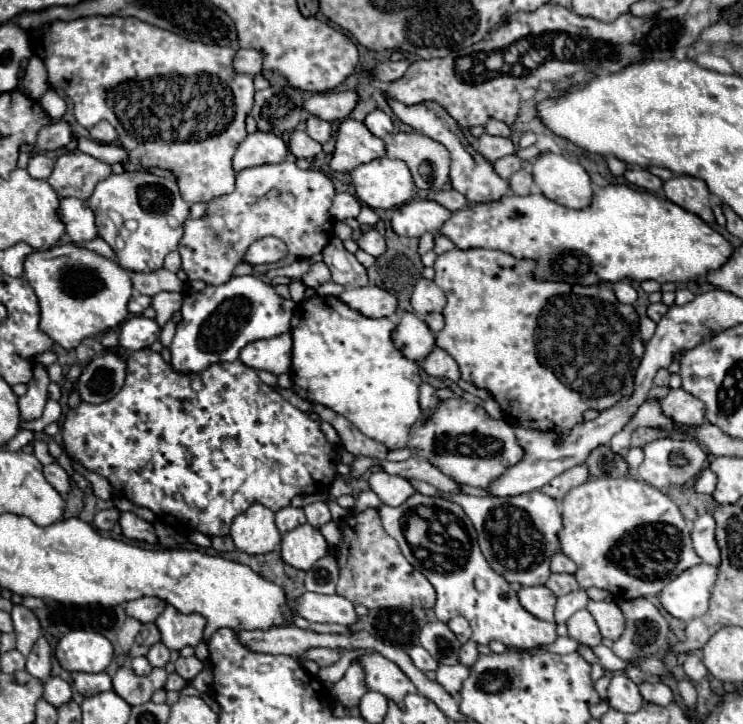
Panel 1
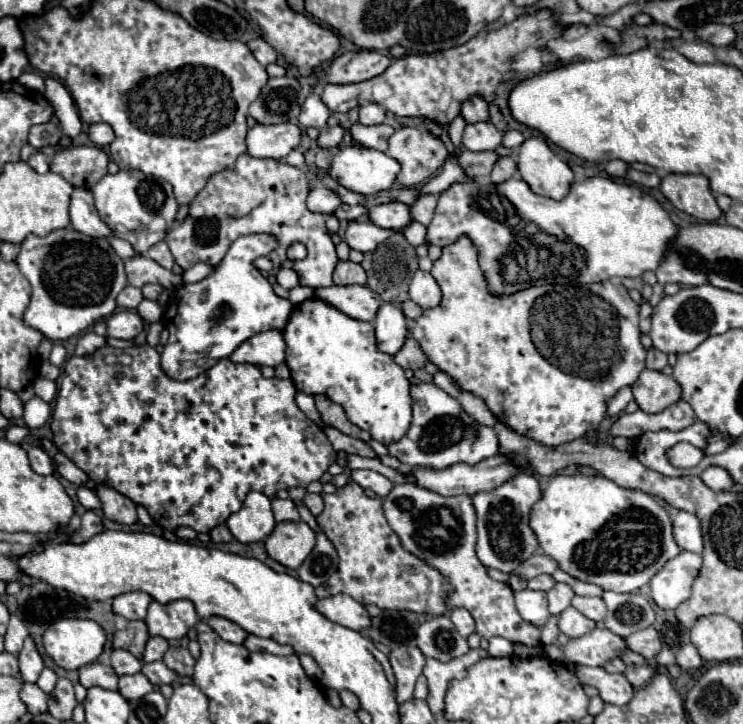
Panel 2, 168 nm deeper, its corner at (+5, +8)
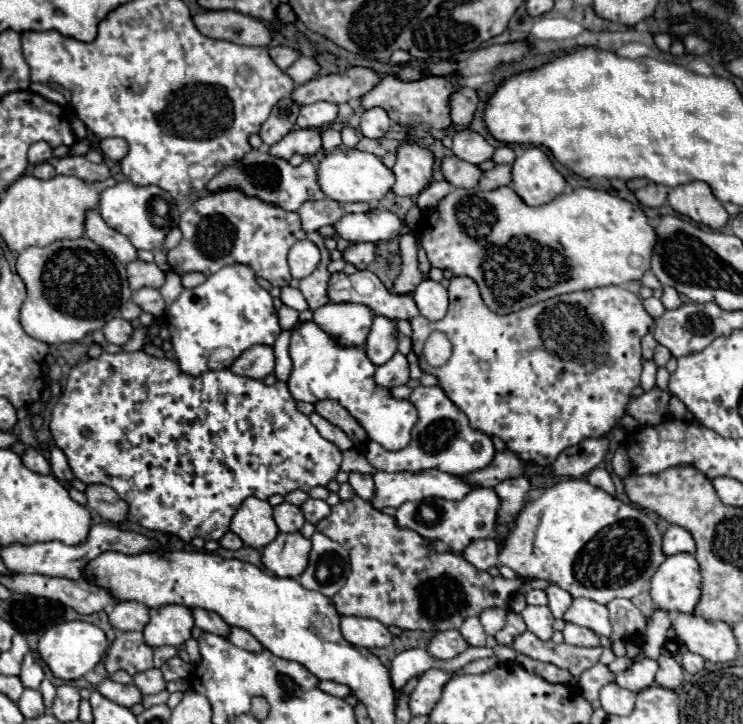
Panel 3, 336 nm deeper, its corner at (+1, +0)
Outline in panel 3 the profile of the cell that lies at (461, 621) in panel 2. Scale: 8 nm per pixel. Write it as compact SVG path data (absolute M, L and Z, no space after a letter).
M466 618L464 624L460 626L460 634L466 638L470 646L486 646L486 634L480 624L480 618Z

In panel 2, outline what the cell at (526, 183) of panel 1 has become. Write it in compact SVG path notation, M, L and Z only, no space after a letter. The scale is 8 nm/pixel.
M502 156L496 164L494 164L494 170L492 170L492 182L500 184L500 182L506 182L508 178L516 176L518 172L518 166L516 166L516 160L512 156Z

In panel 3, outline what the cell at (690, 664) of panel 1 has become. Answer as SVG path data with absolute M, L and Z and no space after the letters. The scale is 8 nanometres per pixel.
M686 652L682 656L682 668L690 674L696 674L700 670L704 670L704 658L698 656L698 654L692 654L692 652Z

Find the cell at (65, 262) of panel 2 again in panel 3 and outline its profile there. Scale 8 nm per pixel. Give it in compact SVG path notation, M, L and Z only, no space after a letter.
M86 236L76 240L58 240L44 248L26 248L16 260L16 272L28 290L26 302L20 308L22 328L32 338L42 340L46 344L78 342L86 334L100 330L108 320L120 316L120 306L132 296L132 290L126 280L126 266L112 252L102 250Z

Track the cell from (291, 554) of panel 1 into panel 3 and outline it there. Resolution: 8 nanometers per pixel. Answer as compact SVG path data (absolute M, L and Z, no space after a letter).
M300 532L296 534L278 534L262 552L262 564L274 576L280 578L298 578L308 566L310 540Z

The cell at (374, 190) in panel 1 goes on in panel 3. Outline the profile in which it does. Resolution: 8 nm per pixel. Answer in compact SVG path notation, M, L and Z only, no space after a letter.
M356 148L348 150L334 150L322 158L318 164L318 186L320 190L334 202L378 202L384 198L384 194L394 184L394 174L390 168L382 164L380 158L376 158L370 152L360 152Z

